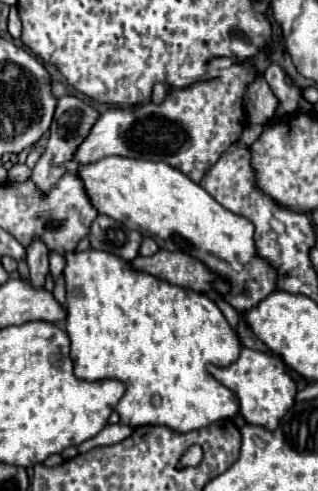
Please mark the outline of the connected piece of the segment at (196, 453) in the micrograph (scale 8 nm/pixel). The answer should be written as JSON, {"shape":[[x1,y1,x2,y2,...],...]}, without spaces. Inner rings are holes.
{"shape":[[191,446,180,458,178,468,184,468,188,466,198,466,203,459,203,451,201,446]]}

